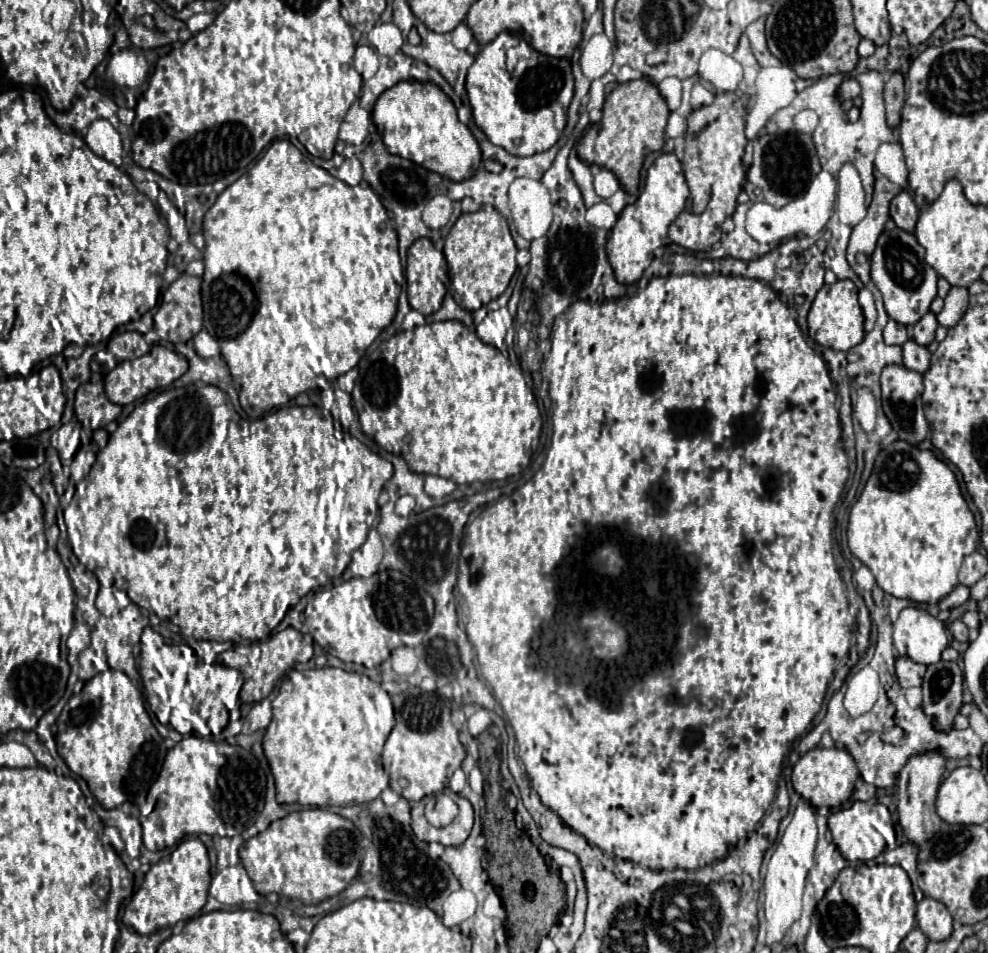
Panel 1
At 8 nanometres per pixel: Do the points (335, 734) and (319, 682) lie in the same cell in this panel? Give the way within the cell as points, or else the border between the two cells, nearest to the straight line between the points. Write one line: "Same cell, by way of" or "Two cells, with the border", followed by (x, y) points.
Same cell, by way of (337, 731), (327, 712)

